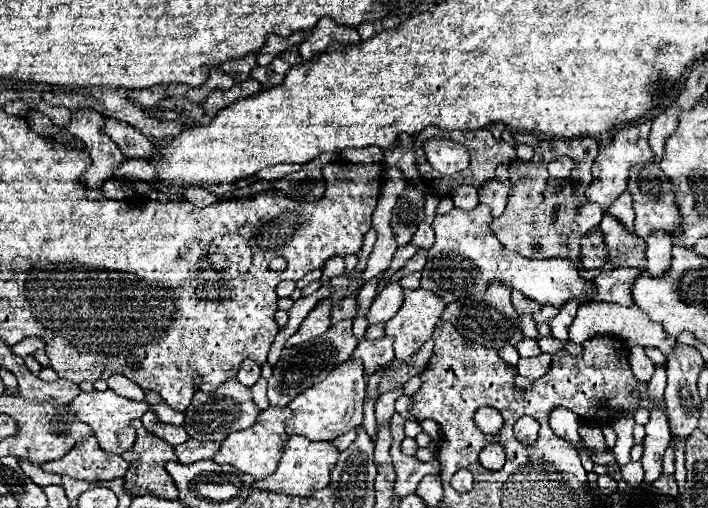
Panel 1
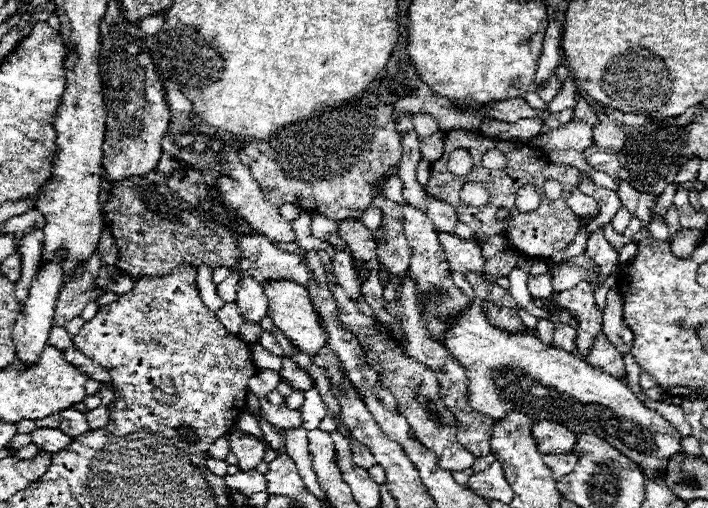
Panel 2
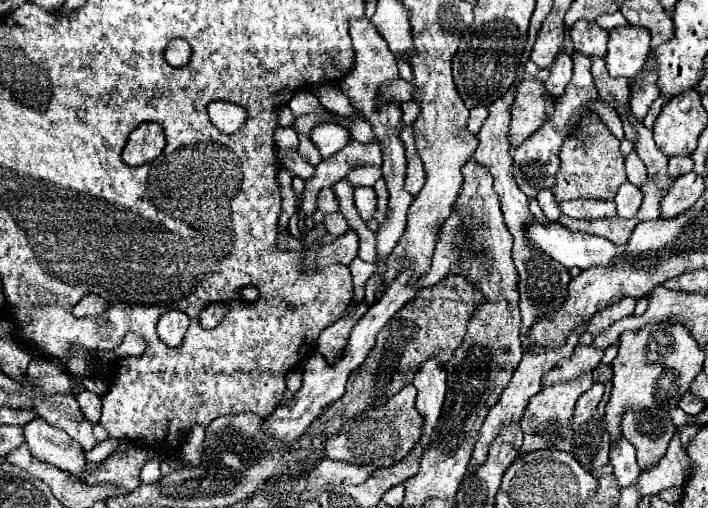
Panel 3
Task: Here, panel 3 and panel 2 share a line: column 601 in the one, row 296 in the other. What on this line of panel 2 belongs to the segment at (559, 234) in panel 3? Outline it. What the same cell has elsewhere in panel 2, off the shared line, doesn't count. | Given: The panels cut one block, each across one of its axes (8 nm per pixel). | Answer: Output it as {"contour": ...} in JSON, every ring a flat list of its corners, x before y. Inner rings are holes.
{"contour":[[242,276,238,288,236,288,236,304,240,308,240,314,244,320,260,322,268,312,268,300,264,294,264,286,252,280,250,276]]}

